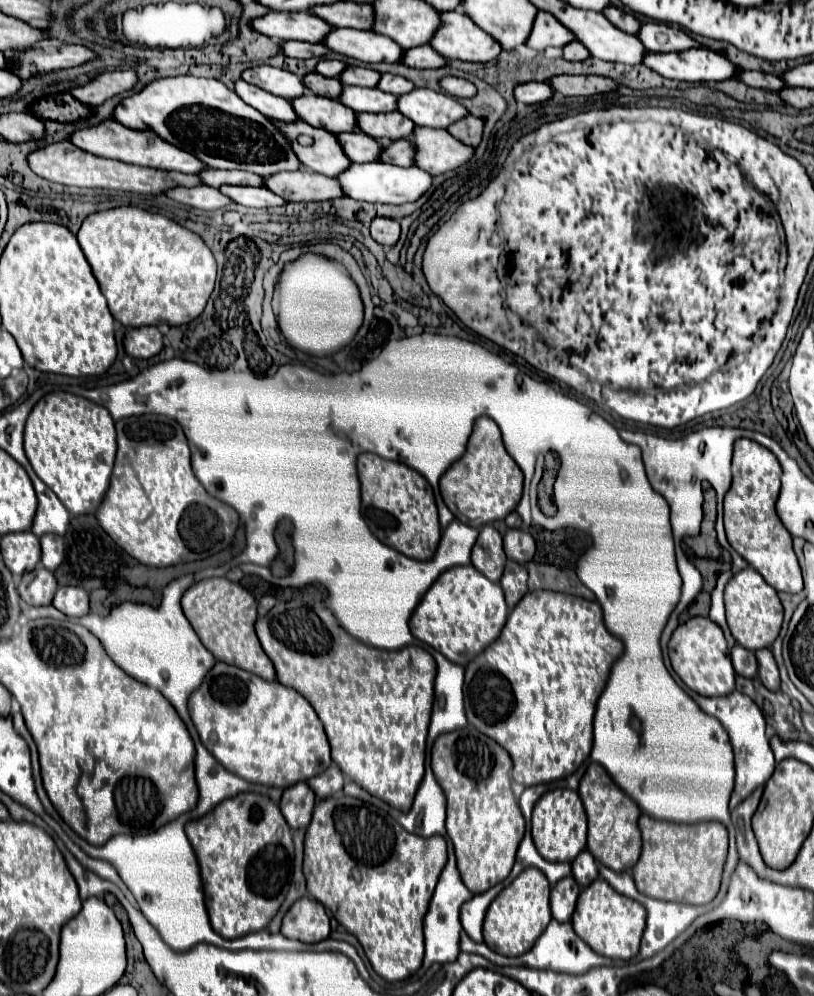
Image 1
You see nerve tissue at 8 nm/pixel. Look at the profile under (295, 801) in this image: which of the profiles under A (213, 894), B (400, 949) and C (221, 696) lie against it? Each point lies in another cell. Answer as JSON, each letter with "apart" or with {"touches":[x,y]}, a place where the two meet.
{"A":{"touches":[285,818]},"B":{"touches":[312,815]},"C":{"touches":[294,784]}}

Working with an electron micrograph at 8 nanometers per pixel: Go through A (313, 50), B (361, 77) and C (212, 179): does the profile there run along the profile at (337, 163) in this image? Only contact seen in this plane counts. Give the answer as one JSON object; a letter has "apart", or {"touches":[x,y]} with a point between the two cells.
{"A":"apart","B":"apart","C":"apart"}

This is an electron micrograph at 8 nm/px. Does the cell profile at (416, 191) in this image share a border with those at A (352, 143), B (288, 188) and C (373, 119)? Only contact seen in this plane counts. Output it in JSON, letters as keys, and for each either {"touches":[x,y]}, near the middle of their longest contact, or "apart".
{"A":{"touches":[365,162]},"B":{"touches":[341,186]},"C":"apart"}

